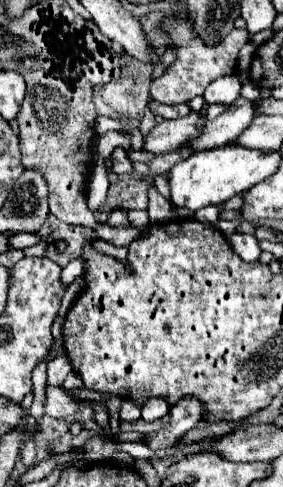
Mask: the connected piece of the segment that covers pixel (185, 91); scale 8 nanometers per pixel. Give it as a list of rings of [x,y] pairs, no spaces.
[[[168,16],[168,18],[164,18],[162,24],[160,24],[160,32],[168,34],[168,38],[170,38],[168,46],[176,48],[174,62],[168,68],[164,68],[162,76],[158,76],[152,82],[152,88],[150,88],[152,98],[162,102],[162,104],[188,102],[196,96],[202,96],[210,82],[214,82],[218,78],[224,78],[224,76],[232,76],[236,72],[236,66],[238,66],[238,52],[250,40],[250,34],[246,30],[236,30],[234,28],[216,46],[206,46],[194,30],[194,20],[190,20],[186,16]]]

